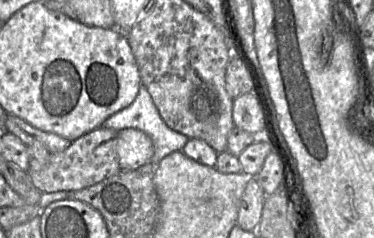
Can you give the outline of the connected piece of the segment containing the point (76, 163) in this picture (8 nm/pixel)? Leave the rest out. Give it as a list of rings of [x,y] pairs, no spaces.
[[[99,127],[72,141],[62,152],[50,153],[47,164],[38,171],[28,170],[33,184],[42,193],[77,191],[93,186],[121,171],[116,150],[118,131]]]

